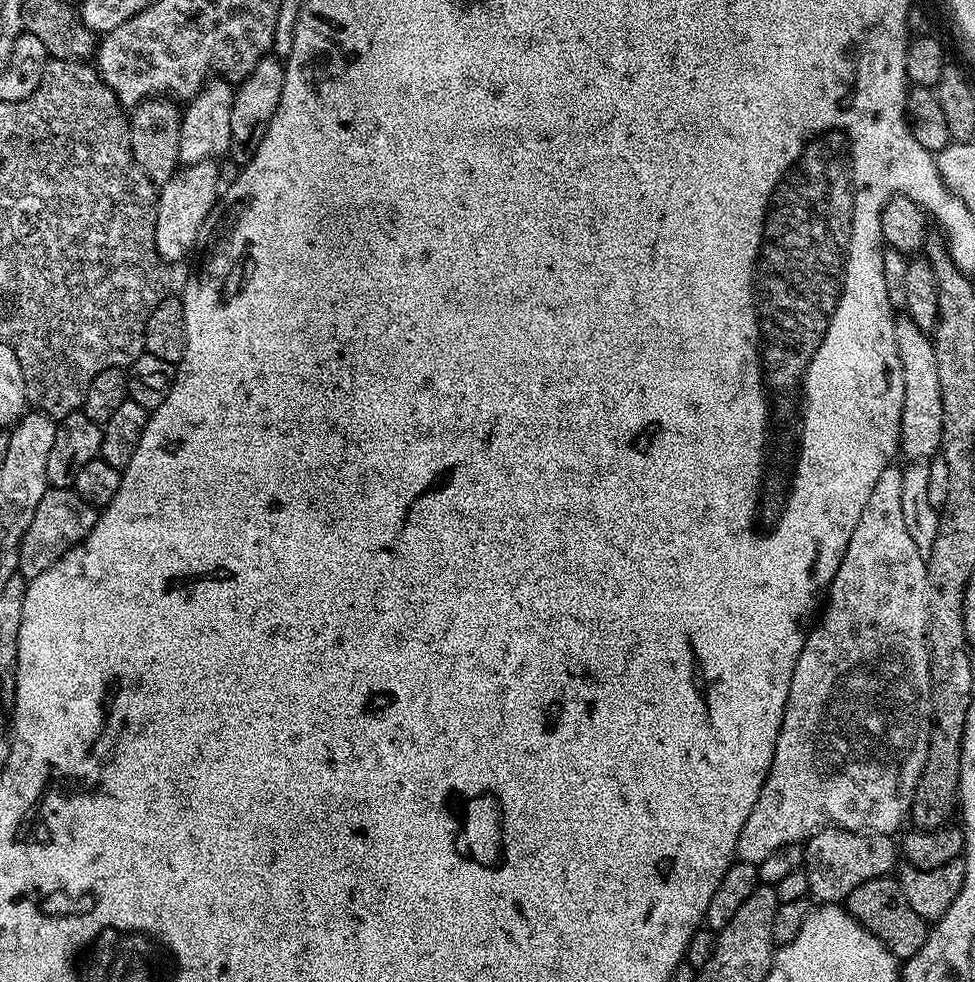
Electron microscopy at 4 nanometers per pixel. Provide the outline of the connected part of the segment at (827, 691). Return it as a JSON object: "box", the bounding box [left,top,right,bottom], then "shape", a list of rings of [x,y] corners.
{"box":[736,466,932,866],"shape":[[[889,466],[882,470],[882,474],[878,474],[878,482],[874,482],[874,490],[870,490],[870,499],[866,501],[866,507],[862,510],[862,518],[858,518],[858,526],[854,526],[854,534],[850,534],[850,546],[834,574],[832,583],[826,589],[826,603],[814,627],[808,633],[806,642],[802,646],[802,654],[798,654],[798,662],[790,678],[790,694],[786,702],[772,765],[766,782],[758,794],[758,802],[754,802],[754,810],[750,810],[750,818],[746,818],[746,826],[742,826],[742,834],[738,834],[736,856],[743,863],[758,866],[762,858],[770,858],[774,850],[787,844],[807,841],[809,836],[829,826],[865,834],[896,834],[905,827],[903,824],[906,824],[912,810],[912,799],[914,790],[918,786],[918,778],[922,778],[922,770],[926,766],[928,735],[932,729],[929,651],[928,566],[925,556],[918,554],[918,546],[914,546],[910,534],[906,534],[906,518],[902,518],[902,471],[899,467]]]}

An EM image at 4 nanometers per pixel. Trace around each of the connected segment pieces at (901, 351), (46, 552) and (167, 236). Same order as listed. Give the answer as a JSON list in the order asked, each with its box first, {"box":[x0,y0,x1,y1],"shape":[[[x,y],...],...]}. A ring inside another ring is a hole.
[{"box":[894,314,942,462],"shape":[[[907,314],[897,319],[894,326],[894,342],[898,346],[898,358],[902,362],[902,382],[904,383],[899,451],[903,455],[905,452],[909,461],[927,462],[939,453],[942,442],[942,386],[938,386],[938,358],[929,335],[916,326]]]},{"box":[19,487,98,581],"shape":[[[49,487],[44,493],[42,502],[38,502],[38,510],[34,510],[34,518],[30,518],[30,526],[20,543],[20,566],[19,574],[30,581],[38,578],[58,562],[70,551],[76,548],[94,530],[98,512],[91,504],[88,504],[72,488]]]},{"box":[154,160,221,262],"shape":[[[210,160],[193,164],[187,170],[170,177],[159,189],[156,198],[154,242],[161,260],[171,262],[182,259],[195,246],[196,239],[202,236],[204,223],[208,221],[208,215],[218,203],[218,189],[221,184],[220,172],[216,166]]]}]

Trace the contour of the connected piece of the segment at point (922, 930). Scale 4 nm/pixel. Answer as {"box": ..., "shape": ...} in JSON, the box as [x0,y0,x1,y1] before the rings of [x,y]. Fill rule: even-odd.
{"box":[846,875,930,962],"shape":[[[891,875],[862,882],[862,886],[849,894],[846,907],[852,919],[857,920],[860,927],[865,928],[868,933],[877,936],[900,962],[922,950],[930,931],[929,921],[924,920],[910,907],[910,902],[906,902],[906,894],[902,894],[900,889],[899,879]]]}

